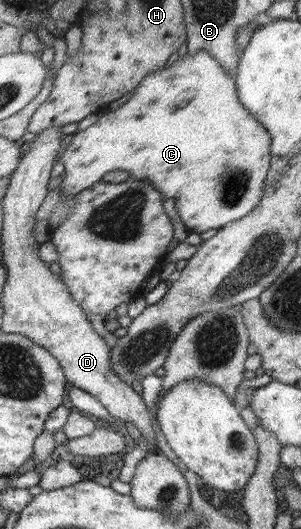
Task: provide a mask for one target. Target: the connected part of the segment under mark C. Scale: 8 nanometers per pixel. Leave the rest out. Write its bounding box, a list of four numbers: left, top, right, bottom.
[60,52,272,233]

